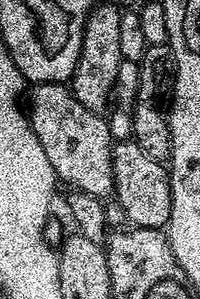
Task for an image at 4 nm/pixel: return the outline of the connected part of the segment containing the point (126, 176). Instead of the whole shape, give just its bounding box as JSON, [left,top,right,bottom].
[113,139,171,230]

